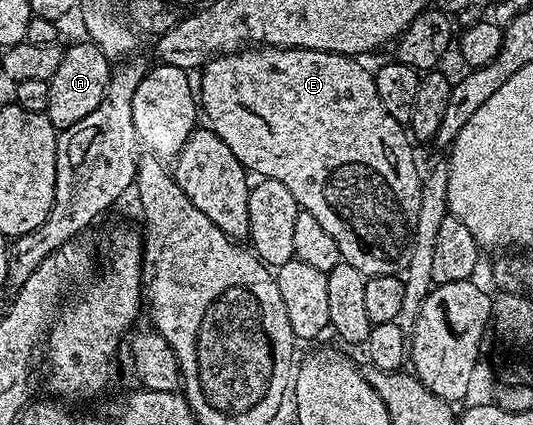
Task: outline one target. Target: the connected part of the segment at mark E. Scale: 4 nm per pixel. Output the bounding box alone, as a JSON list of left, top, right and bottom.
[199,45,422,278]

